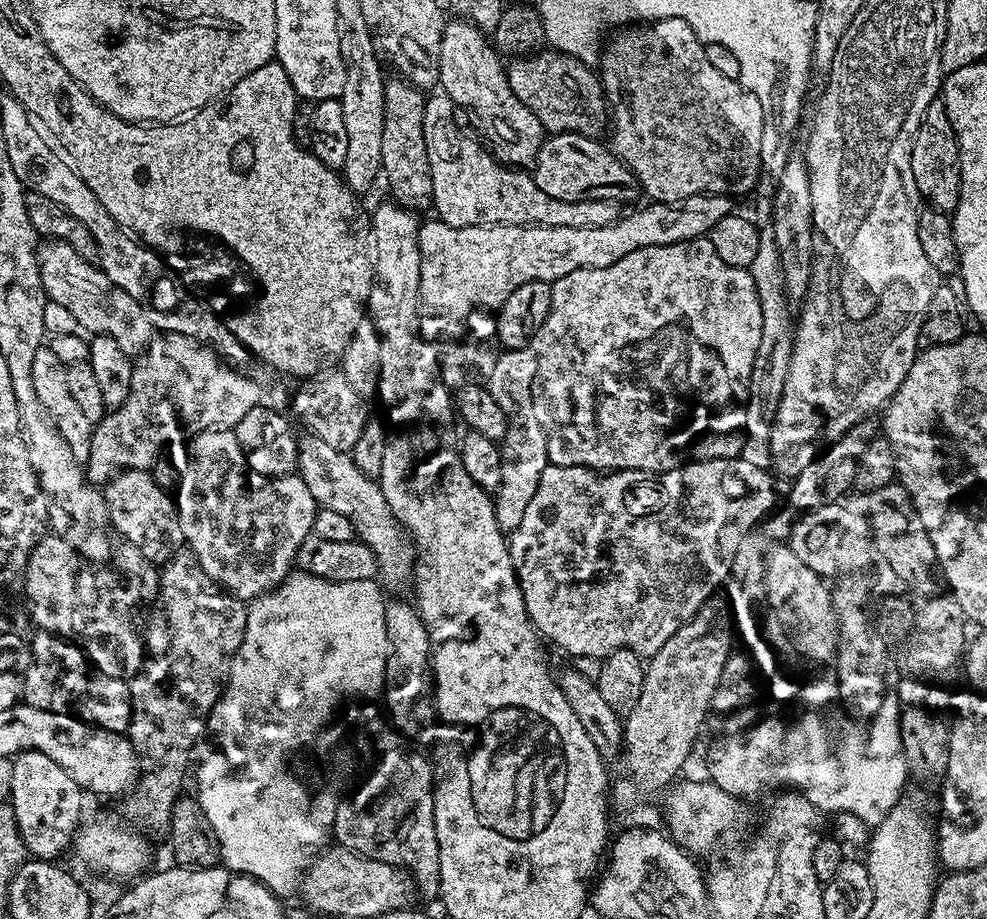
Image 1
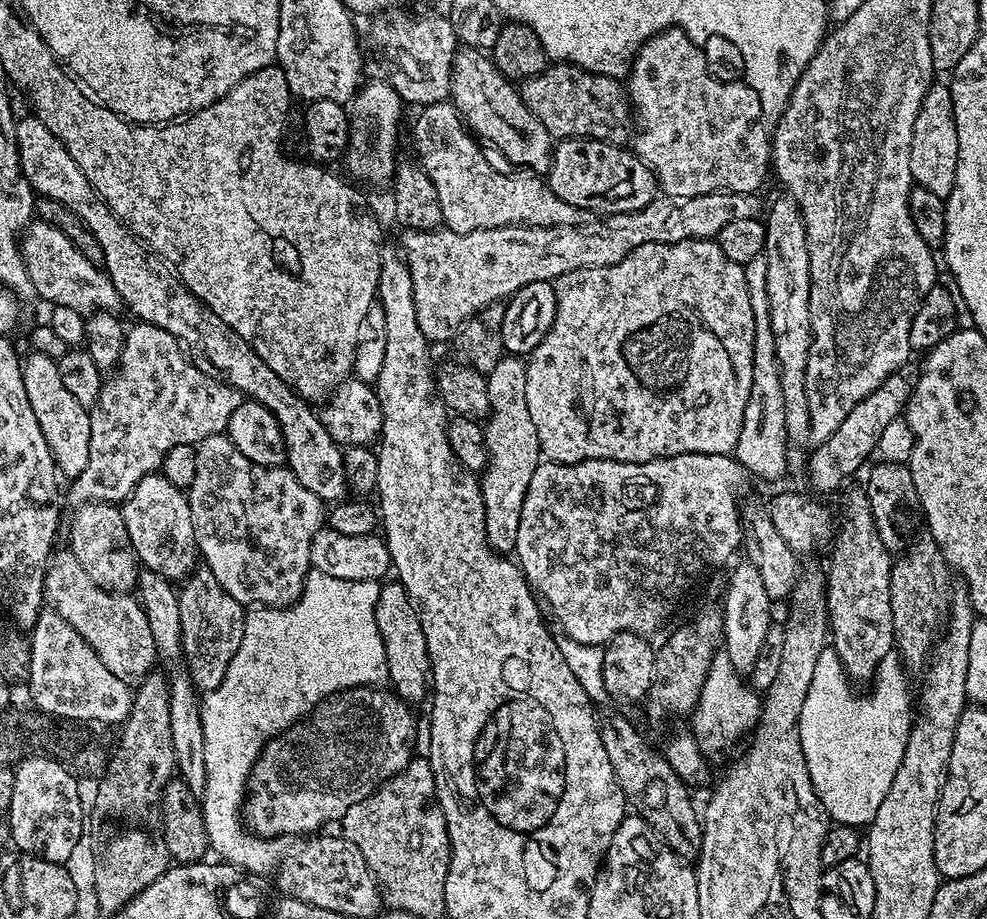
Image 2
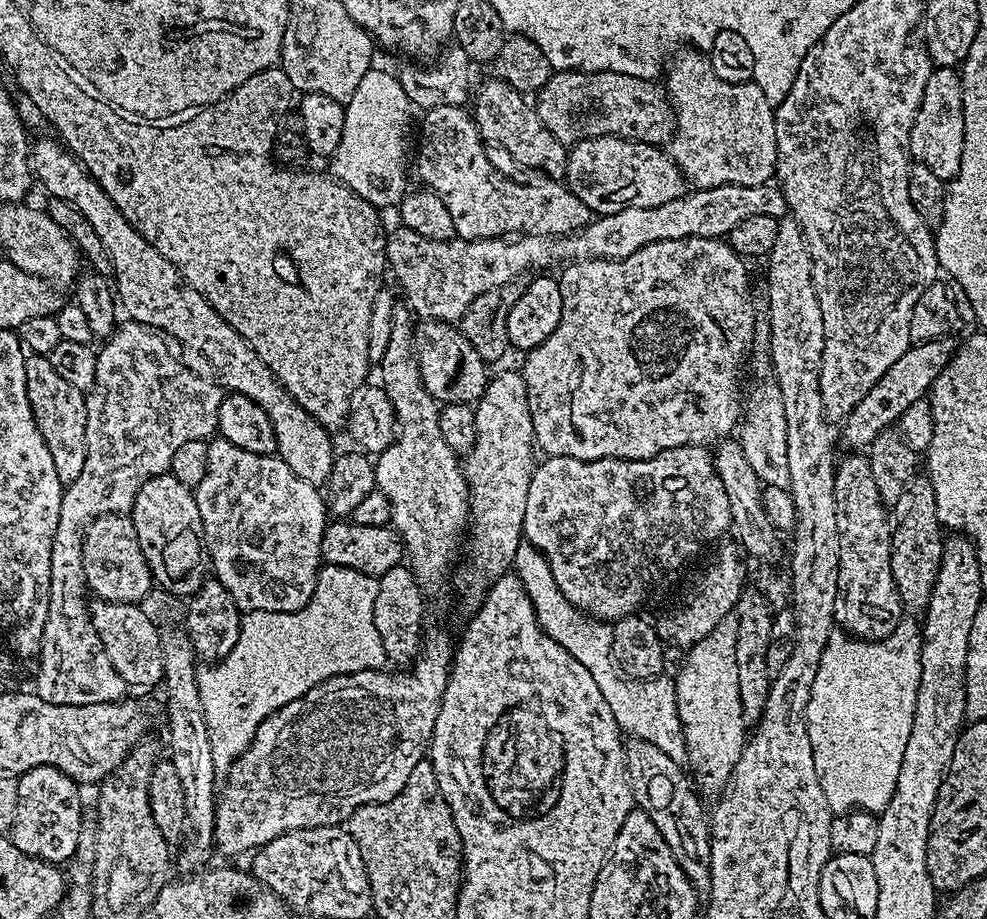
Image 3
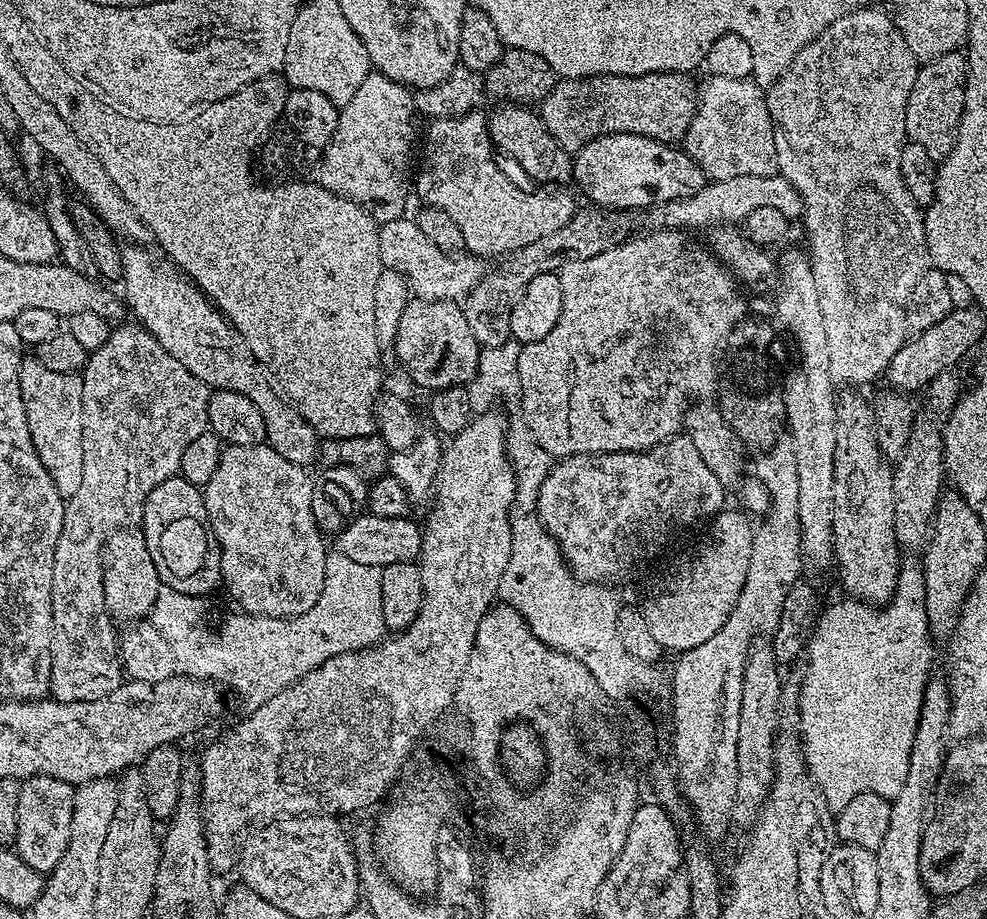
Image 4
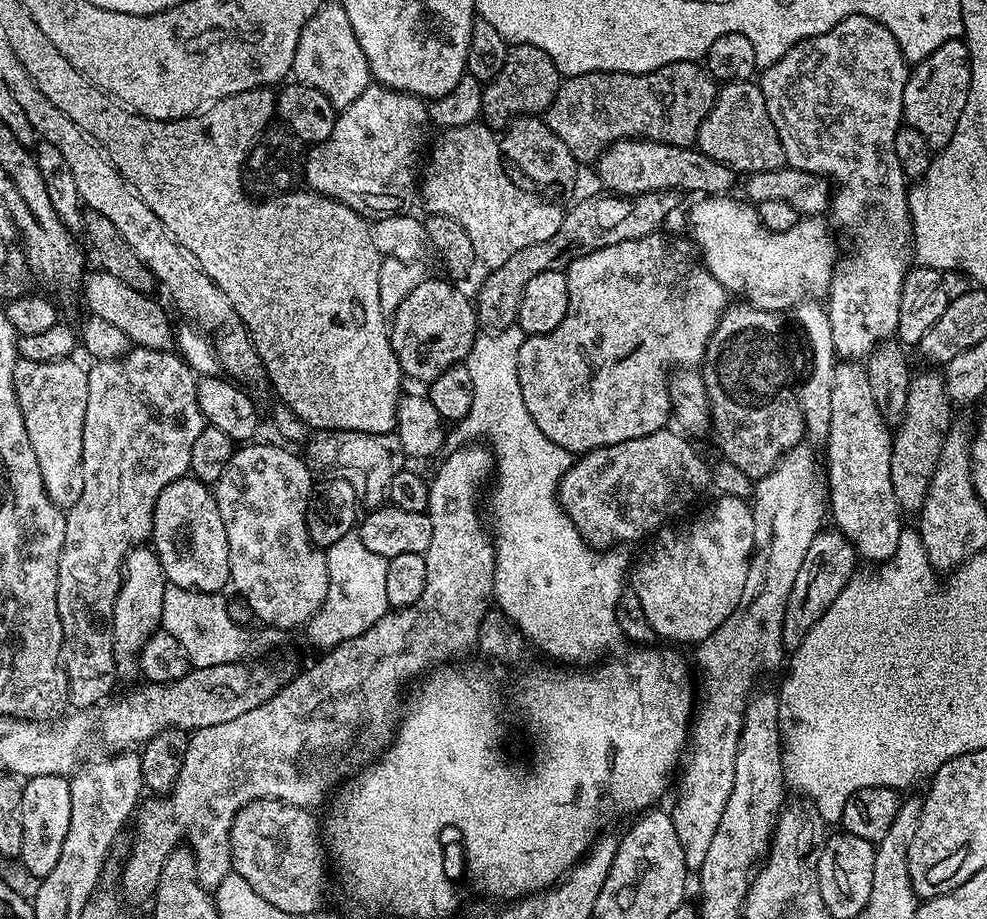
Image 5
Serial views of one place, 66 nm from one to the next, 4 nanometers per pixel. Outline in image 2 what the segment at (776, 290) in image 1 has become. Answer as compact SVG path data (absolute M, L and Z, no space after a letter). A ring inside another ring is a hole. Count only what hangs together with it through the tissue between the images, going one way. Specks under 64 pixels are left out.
M763 256L754 258L744 265L746 286L750 290L750 306L756 319L754 334L754 366L752 367L752 385L750 398L746 402L746 414L742 422L740 437L734 453L740 465L749 473L761 476L764 480L780 480L788 472L788 427L784 413L782 398L782 378L780 363L775 350L774 334L770 324L770 306L768 305L768 290L766 288L766 268L768 263Z

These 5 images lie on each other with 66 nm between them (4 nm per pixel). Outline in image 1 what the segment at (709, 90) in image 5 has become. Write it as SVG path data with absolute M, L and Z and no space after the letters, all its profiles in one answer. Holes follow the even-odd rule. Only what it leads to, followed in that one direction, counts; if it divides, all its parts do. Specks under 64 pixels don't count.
M541 50L531 56L513 59L506 68L510 90L518 94L518 102L542 122L545 133L581 132L584 136L595 137L596 132L605 131L606 117L610 112L601 77L578 58L565 52Z

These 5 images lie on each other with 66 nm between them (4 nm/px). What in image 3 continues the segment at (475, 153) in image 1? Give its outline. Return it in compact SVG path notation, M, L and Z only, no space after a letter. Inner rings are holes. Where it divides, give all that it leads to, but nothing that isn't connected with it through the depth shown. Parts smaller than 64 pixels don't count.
M438 106L437 108L429 108L423 113L424 121L420 124L420 176L425 180L423 182L432 192L442 198L442 203L450 210L450 215L454 220L454 230L457 237L462 240L495 240L497 238L512 238L517 234L525 236L562 236L569 232L576 232L580 228L585 228L587 224L592 223L594 213L588 209L582 201L568 189L564 182L556 178L541 179L541 184L519 184L516 180L511 180L508 176L503 176L498 169L492 165L492 160L488 157L489 149L480 138L480 131L476 129L475 119L471 115L464 113L463 107L455 108L454 106Z

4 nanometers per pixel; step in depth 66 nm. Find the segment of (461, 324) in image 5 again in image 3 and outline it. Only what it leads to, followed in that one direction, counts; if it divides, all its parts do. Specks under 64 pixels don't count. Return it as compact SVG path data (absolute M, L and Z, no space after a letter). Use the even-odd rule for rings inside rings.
M420 320L412 333L412 348L416 351L416 361L426 390L441 405L464 403L475 405L490 379L489 365L470 346L455 323L446 320Z

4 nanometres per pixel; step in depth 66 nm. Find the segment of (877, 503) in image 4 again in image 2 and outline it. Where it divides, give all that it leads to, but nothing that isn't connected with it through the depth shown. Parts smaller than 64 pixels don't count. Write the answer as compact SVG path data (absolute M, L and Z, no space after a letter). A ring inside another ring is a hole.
M858 490L849 498L844 525L839 525L832 550L832 565L826 568L830 640L849 677L853 681L871 681L882 658L894 652L894 618L888 593L894 560L876 533L863 491Z

